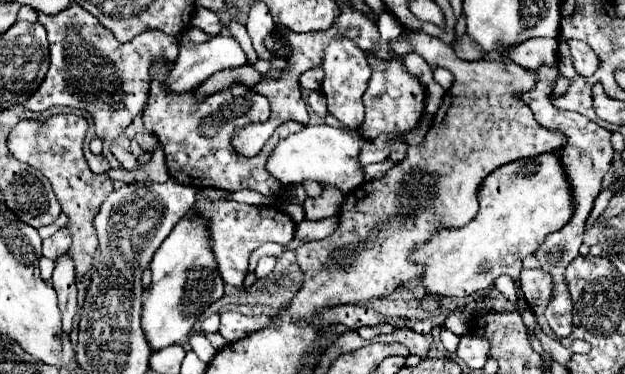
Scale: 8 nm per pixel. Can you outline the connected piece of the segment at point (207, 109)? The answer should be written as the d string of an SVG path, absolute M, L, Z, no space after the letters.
M155 63L153 67L153 81L151 81L151 93L147 107L143 111L143 125L157 135L165 149L167 157L167 169L173 179L177 179L183 185L191 187L213 187L213 189L225 189L225 191L241 191L251 189L265 197L279 199L279 203L285 203L285 199L291 197L287 191L289 187L283 185L279 179L275 179L267 171L267 159L277 147L277 141L285 139L291 133L301 131L305 125L297 121L285 121L275 129L271 139L263 145L263 149L255 157L243 157L233 149L233 133L243 129L251 123L261 123L261 119L269 119L269 103L263 95L255 93L253 89L245 85L233 85L229 89L223 89L219 93L209 95L205 101L197 101L193 93L187 95L171 95L167 87L163 87L163 75L167 75L169 63Z

